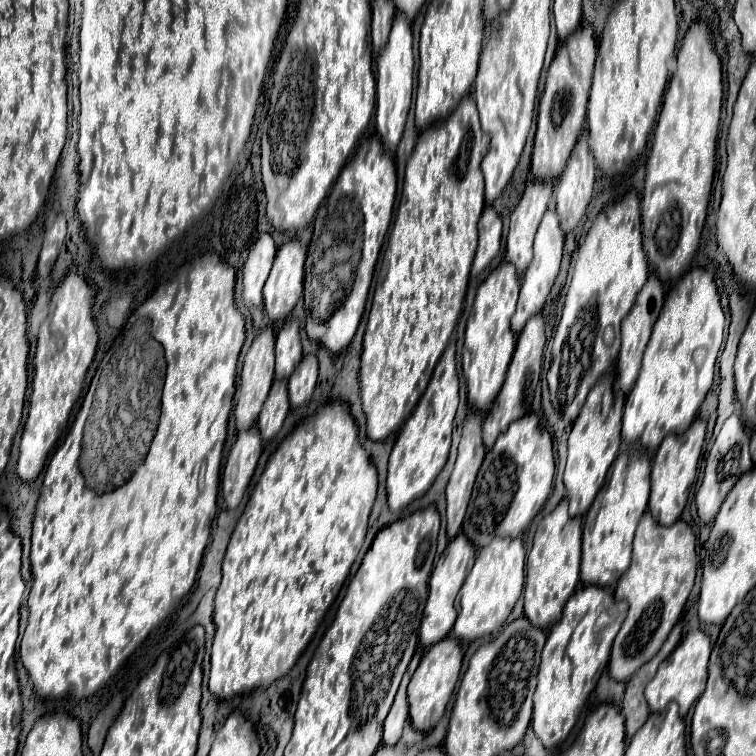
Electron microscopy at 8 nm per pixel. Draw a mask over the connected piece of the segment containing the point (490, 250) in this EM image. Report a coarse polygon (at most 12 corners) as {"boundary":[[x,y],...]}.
{"boundary":[[485,207],[471,277],[477,277],[501,247],[501,217]]}

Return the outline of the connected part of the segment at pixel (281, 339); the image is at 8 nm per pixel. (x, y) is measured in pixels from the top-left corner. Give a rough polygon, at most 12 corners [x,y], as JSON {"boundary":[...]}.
{"boundary":[[297,319],[277,333],[275,379],[287,379],[301,361]]}

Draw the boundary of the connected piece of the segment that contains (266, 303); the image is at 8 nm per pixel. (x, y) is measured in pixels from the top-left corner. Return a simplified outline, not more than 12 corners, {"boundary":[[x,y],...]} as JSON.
{"boundary":[[307,247],[277,249],[263,289],[271,321],[285,321],[303,295]]}

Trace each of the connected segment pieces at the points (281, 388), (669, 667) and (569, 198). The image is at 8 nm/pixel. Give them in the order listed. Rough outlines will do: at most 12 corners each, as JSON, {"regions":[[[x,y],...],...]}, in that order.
{"regions":[[[273,381],[257,427],[265,443],[289,411],[287,381]],[[687,633],[645,687],[649,711],[681,717],[705,689],[709,635]],[[581,135],[555,187],[563,231],[583,219],[595,159]]]}

